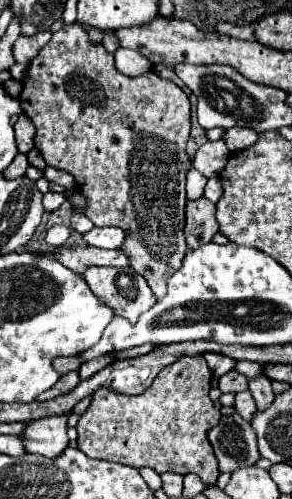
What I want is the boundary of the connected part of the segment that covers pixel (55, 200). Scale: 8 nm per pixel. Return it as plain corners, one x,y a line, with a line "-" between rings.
48,191
48,193
44,195
44,209
46,209
48,213
52,213
52,211
56,211
64,201
66,201
66,197
64,197
64,195

